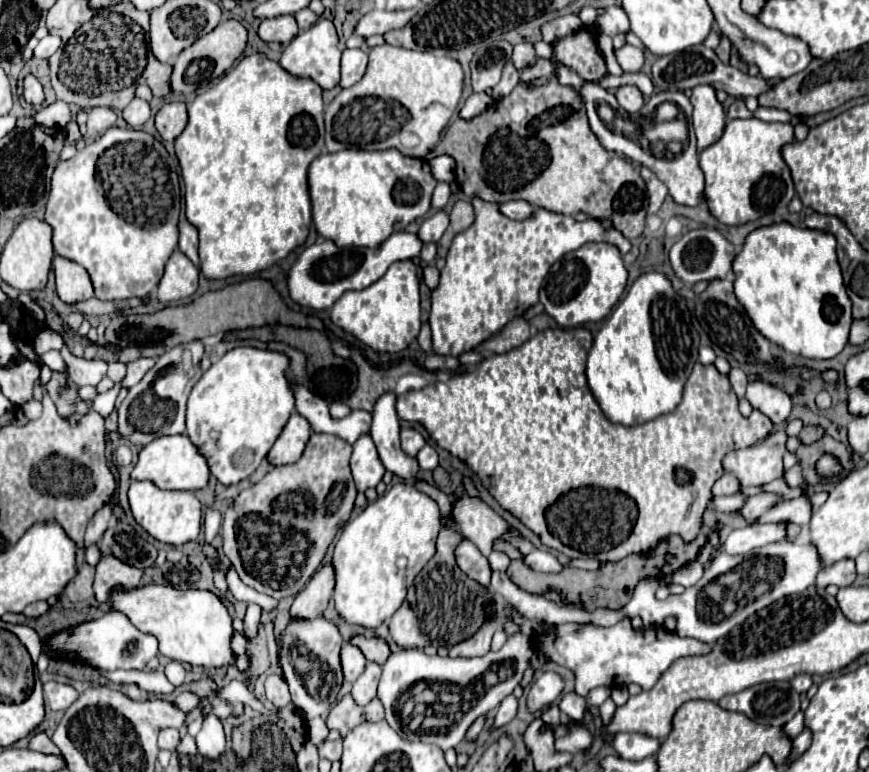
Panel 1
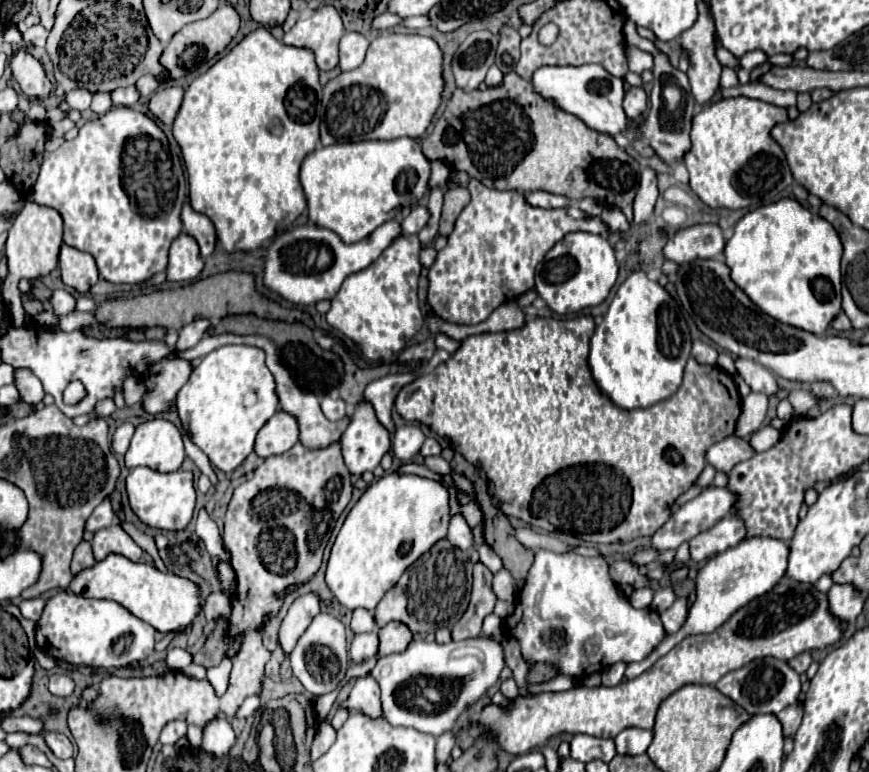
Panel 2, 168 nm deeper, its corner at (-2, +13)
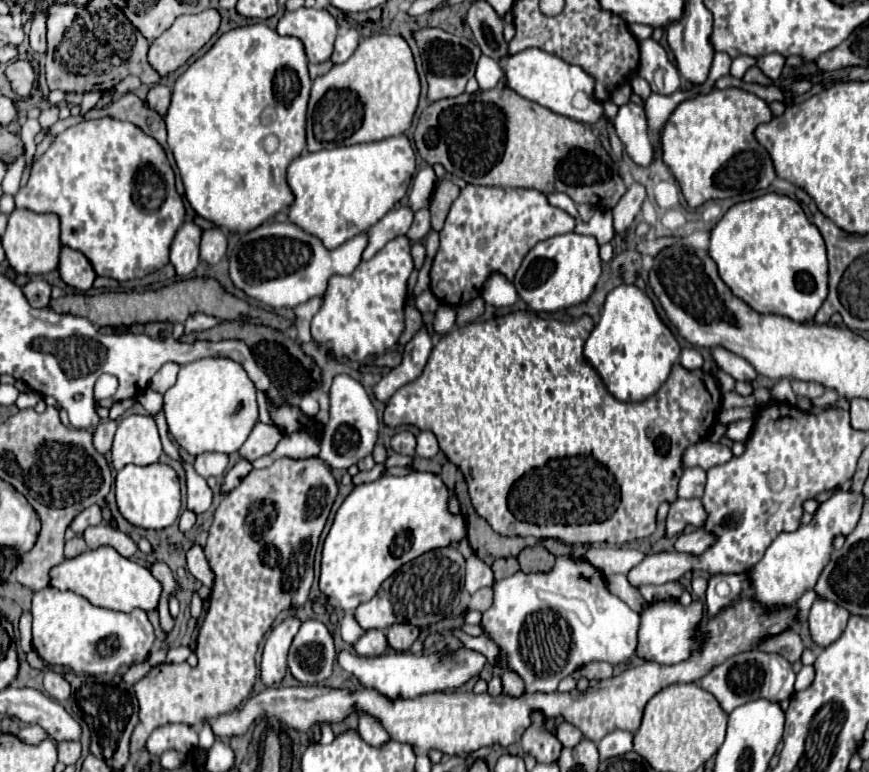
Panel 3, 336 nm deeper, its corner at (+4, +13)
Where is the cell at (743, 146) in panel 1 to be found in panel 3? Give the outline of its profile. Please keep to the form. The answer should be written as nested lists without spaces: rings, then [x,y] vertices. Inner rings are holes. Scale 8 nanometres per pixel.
[[[715,89],[709,95],[683,101],[667,119],[663,131],[663,161],[673,171],[689,207],[711,199],[727,199],[763,191],[777,177],[771,155],[755,139],[755,129],[773,119],[769,105],[741,89]]]

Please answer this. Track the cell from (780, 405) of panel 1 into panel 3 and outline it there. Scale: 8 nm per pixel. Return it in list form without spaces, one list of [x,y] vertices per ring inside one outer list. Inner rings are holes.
[[[723,347],[713,349],[713,359],[719,365],[719,369],[723,369],[725,373],[729,373],[737,381],[753,383],[757,379],[757,371],[753,369],[751,363],[747,363],[743,357],[739,357],[739,355],[723,349]]]

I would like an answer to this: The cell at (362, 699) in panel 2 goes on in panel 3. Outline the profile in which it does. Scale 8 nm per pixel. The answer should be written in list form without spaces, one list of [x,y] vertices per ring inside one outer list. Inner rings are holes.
[[[359,711],[357,713],[359,717],[359,733],[361,737],[369,743],[369,745],[383,745],[387,739],[389,739],[389,733],[385,731],[385,727],[381,725],[381,721],[365,711]]]

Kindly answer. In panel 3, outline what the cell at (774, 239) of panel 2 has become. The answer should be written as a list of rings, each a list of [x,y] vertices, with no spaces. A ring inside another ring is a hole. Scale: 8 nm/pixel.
[[[767,193],[763,197],[733,205],[711,231],[709,255],[719,267],[725,285],[757,313],[773,313],[789,317],[797,323],[813,321],[815,313],[827,299],[827,247],[819,229],[807,219],[801,205],[785,195]]]

